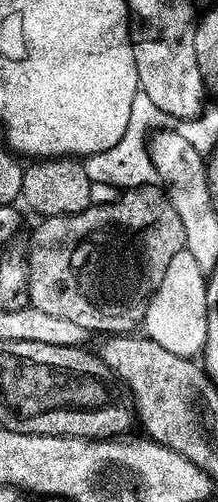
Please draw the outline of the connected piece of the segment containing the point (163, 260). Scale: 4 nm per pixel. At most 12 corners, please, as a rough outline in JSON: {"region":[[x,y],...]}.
{"region":[[156,185],[44,219],[31,306],[87,333],[143,324],[187,248]]}

